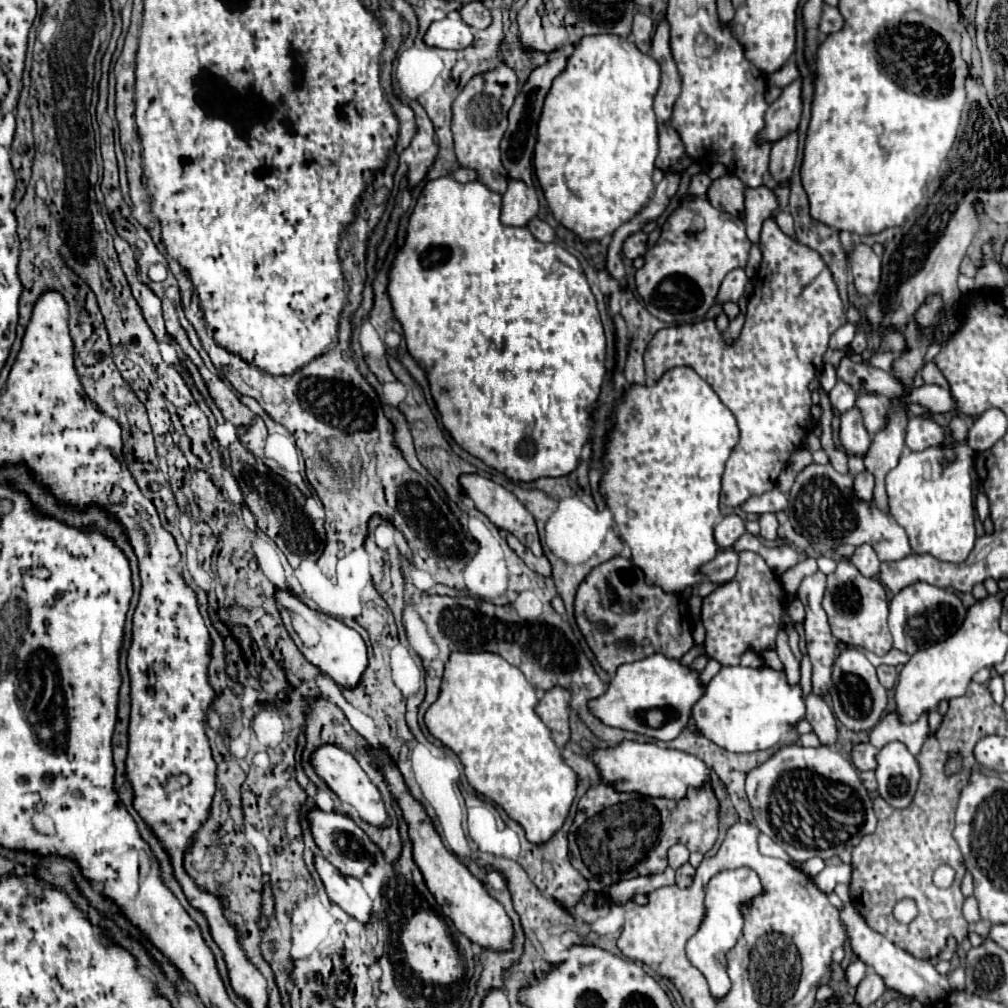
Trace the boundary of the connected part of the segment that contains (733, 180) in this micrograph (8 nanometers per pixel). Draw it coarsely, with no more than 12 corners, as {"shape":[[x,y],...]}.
{"shape":[[735,175],[719,177],[707,189],[715,209],[741,217],[745,185]]}

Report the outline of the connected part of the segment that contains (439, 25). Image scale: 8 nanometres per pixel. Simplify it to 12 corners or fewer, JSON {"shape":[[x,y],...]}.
{"shape":[[457,11],[429,25],[423,41],[439,49],[465,49],[473,29]]}

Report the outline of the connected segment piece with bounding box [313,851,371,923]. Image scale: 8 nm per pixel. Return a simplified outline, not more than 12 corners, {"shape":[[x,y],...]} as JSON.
{"shape":[[319,851],[313,863],[329,899],[367,923],[371,899],[359,879]]}

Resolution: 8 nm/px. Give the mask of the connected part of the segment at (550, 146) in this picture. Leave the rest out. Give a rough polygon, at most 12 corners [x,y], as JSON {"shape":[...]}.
{"shape":[[583,37],[555,77],[535,175],[581,239],[649,203],[659,63]]}

